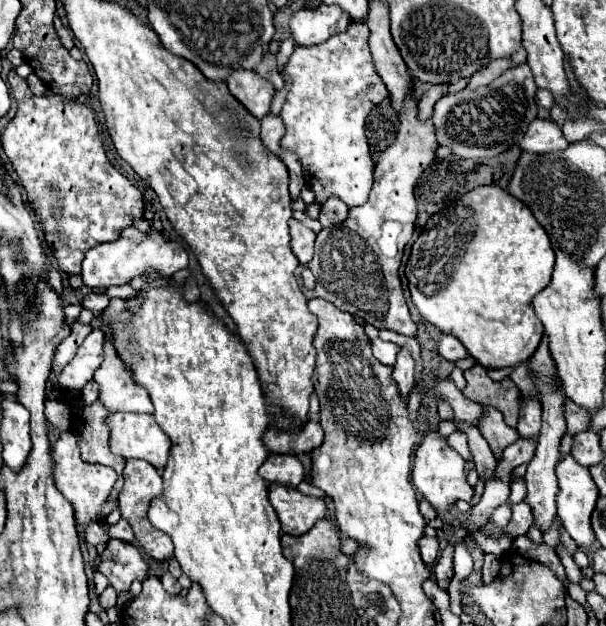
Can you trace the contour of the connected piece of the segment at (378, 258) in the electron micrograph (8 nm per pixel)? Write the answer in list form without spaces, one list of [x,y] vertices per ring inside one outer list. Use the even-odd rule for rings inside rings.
[[[413,95],[407,97],[407,105],[403,107],[403,113],[399,113],[399,123],[401,123],[401,127],[399,127],[397,139],[393,141],[391,147],[387,147],[379,155],[379,161],[375,165],[375,183],[373,183],[369,201],[361,207],[349,209],[349,215],[345,221],[341,221],[333,227],[321,229],[317,233],[317,241],[315,241],[315,257],[307,265],[301,265],[295,271],[295,275],[297,275],[299,285],[301,285],[303,293],[307,295],[307,299],[311,299],[311,295],[321,297],[321,299],[331,301],[341,311],[363,317],[365,321],[373,323],[379,329],[391,329],[391,331],[397,331],[403,335],[415,335],[417,325],[413,323],[409,309],[407,309],[407,303],[405,303],[405,295],[403,295],[401,279],[399,279],[399,265],[401,265],[403,249],[415,230],[417,201],[415,201],[413,189],[415,189],[417,179],[421,177],[423,169],[435,159],[437,141],[435,141],[435,129],[433,129],[431,121],[419,121],[417,119],[417,99]],[[305,267],[309,267],[317,279],[317,287],[313,291],[303,287],[301,271]]]

